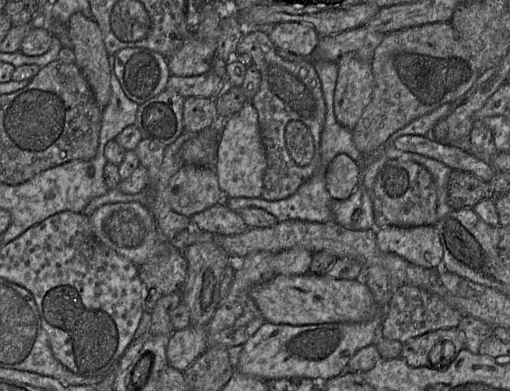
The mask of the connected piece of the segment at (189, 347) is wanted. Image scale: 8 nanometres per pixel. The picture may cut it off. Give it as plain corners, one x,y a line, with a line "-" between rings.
206,326
174,330
166,347
168,365
185,371
208,348

